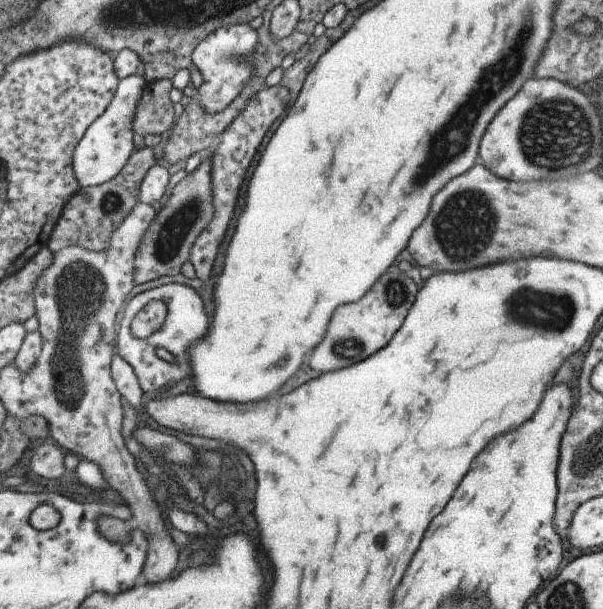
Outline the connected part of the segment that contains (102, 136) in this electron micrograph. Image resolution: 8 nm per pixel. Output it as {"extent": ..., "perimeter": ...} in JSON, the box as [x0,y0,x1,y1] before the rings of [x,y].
{"extent":[73,72,147,187],"perimeter":[[[143,72],[121,80],[109,109],[89,127],[85,137],[77,145],[73,166],[82,187],[104,185],[120,174],[125,169],[125,165],[130,161],[130,158],[133,157],[134,122],[137,115],[137,107],[141,102],[147,84]]]}

